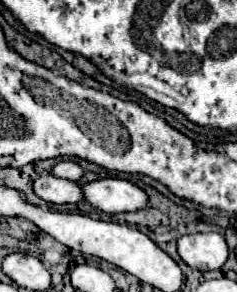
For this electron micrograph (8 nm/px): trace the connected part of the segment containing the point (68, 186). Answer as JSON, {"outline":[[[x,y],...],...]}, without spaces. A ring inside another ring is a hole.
{"outline":[[[43,174],[35,178],[33,192],[45,202],[51,204],[69,204],[69,202],[81,202],[81,186],[71,180],[61,180],[53,174]]]}

